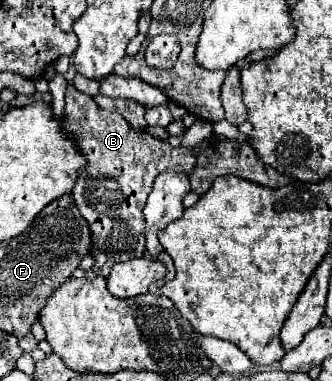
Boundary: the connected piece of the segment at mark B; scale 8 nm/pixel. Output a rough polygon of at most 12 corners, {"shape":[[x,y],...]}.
{"shape":[[69,84],[63,130],[87,166],[71,194],[93,270],[145,254],[155,176],[189,174],[211,138],[171,148]]}

